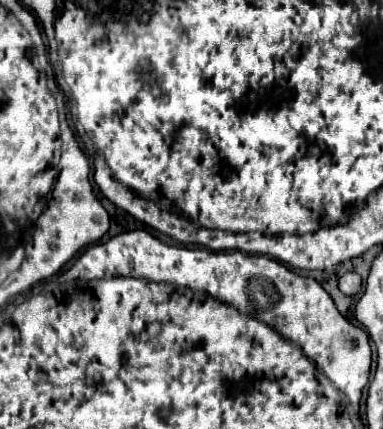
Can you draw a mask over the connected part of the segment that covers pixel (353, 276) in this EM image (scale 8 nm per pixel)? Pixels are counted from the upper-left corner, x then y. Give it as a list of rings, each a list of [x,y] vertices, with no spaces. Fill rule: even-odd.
[[[346,272],[346,274],[340,278],[340,290],[342,290],[346,296],[354,296],[354,294],[360,290],[360,284],[362,284],[362,278],[360,278],[356,272]]]

